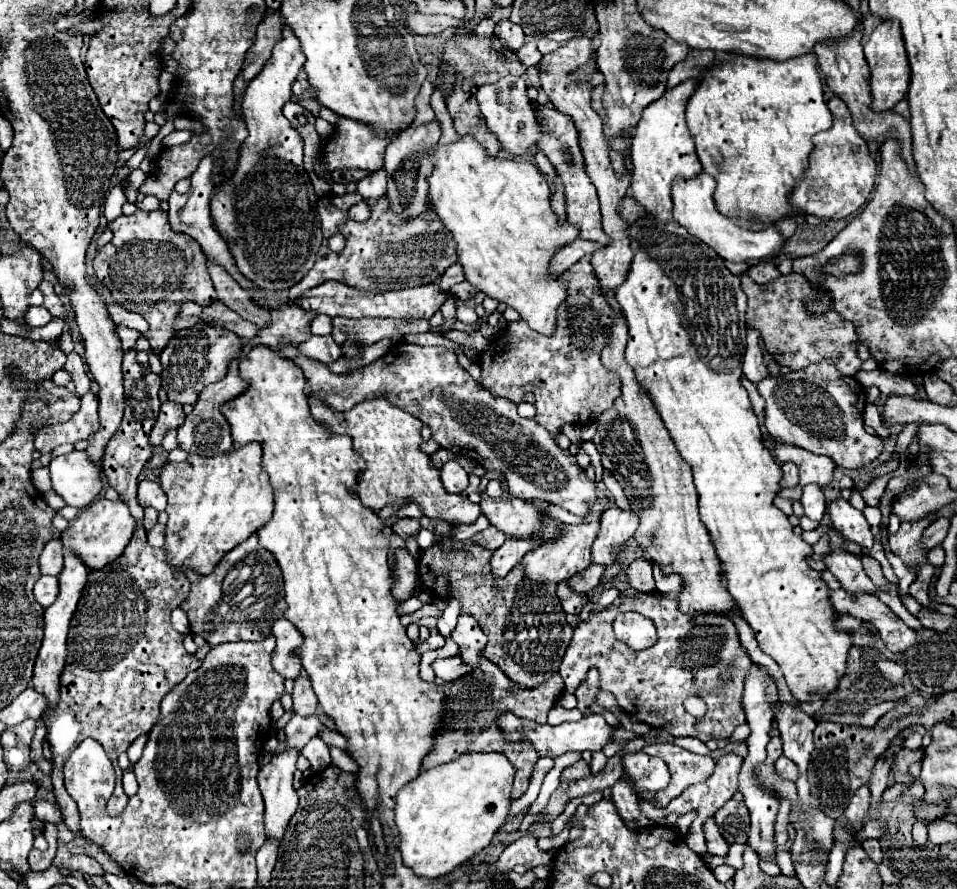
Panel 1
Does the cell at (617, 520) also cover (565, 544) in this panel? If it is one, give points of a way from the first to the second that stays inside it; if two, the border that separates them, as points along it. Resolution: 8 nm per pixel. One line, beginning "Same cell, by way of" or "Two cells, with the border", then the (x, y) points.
Two cells, with the border (593, 562), (592, 547), (597, 537), (600, 515), (609, 507)

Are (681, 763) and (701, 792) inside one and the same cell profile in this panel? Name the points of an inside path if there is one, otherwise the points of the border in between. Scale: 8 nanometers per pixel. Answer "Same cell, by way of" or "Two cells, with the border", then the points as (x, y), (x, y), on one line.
Two cells, with the border (664, 808), (670, 804), (670, 801), (678, 798), (688, 787), (696, 783), (703, 783), (706, 779), (709, 779), (714, 772), (716, 761)

